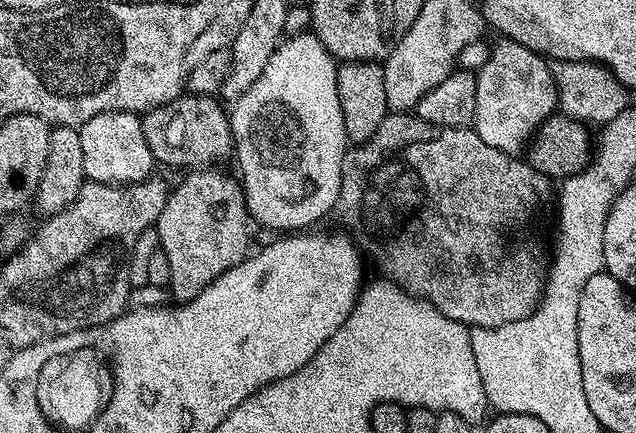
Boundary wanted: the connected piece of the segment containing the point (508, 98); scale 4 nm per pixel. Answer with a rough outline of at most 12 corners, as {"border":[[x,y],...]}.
{"border":[[497,40],[473,129],[518,155],[558,109],[549,62]]}

